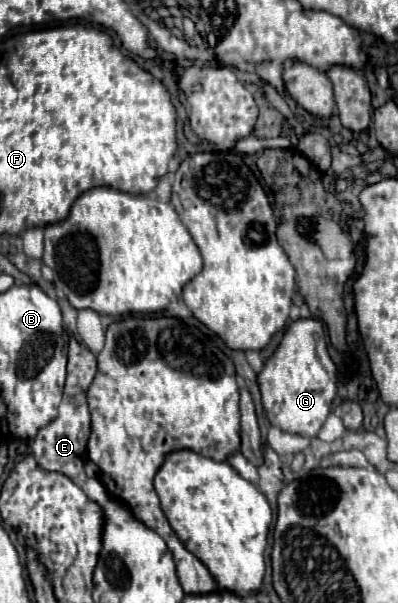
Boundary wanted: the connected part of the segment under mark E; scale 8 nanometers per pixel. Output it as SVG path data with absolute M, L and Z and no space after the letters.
M75 339L69 341L69 363L67 363L67 381L63 391L63 401L59 405L59 415L49 425L41 427L37 437L31 443L33 457L37 459L39 467L47 471L57 471L67 475L69 479L77 481L83 473L83 465L87 461L87 439L91 433L91 417L87 407L87 389L97 373L97 357Z

